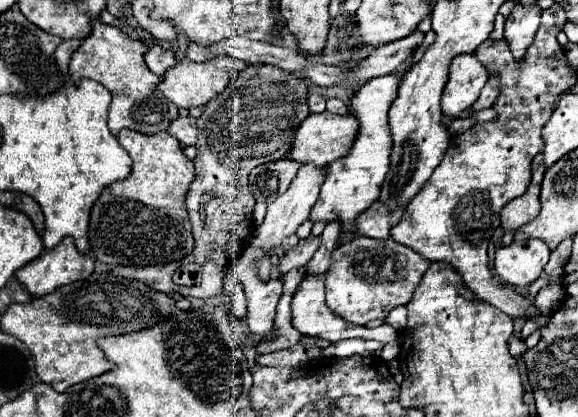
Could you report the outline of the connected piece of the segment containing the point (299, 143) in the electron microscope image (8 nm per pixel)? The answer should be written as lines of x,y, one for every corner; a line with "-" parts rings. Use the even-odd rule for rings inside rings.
329,112
309,114
303,120
303,124
297,128
287,158
293,158
299,164
327,166
335,158
341,158
343,154
349,152
349,148
351,148
351,144
355,140
357,128
359,128
359,124
351,114
347,114
347,116
335,116
335,114
329,114

